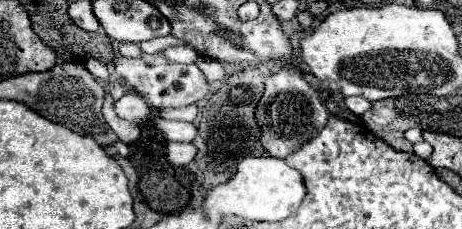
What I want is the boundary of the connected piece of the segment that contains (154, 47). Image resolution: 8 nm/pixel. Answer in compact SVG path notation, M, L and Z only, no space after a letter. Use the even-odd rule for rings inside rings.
M173 35L166 37L154 38L149 41L142 42L140 48L142 51L148 54L154 54L165 50L167 47L176 46L176 45L187 45L185 41L175 38Z

